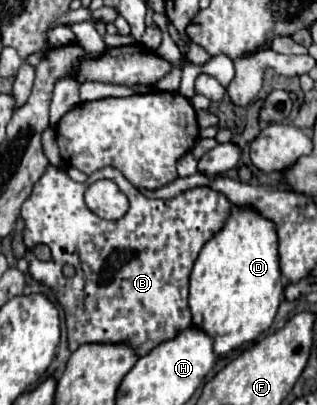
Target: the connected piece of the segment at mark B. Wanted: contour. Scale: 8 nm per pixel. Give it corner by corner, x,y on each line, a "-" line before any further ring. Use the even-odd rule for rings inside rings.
48,166
36,182
32,196
22,206
22,218
26,222
24,244
28,248
26,260
30,262
32,278
50,286
66,312
70,350
86,342
128,342
138,356
144,356
188,328
192,324
192,312
188,308
190,270
204,242
224,224
230,208
228,198
210,186
190,188
170,200
160,200
146,198
112,166
90,174
88,182
82,184
74,182
64,170
-
100,178
124,184
130,210
122,220
100,220
84,204
82,194
86,186
-
116,238
130,242
118,244
-
38,244
50,246
50,262
40,262
34,256
32,248
-
66,264
74,266
74,276
62,274

